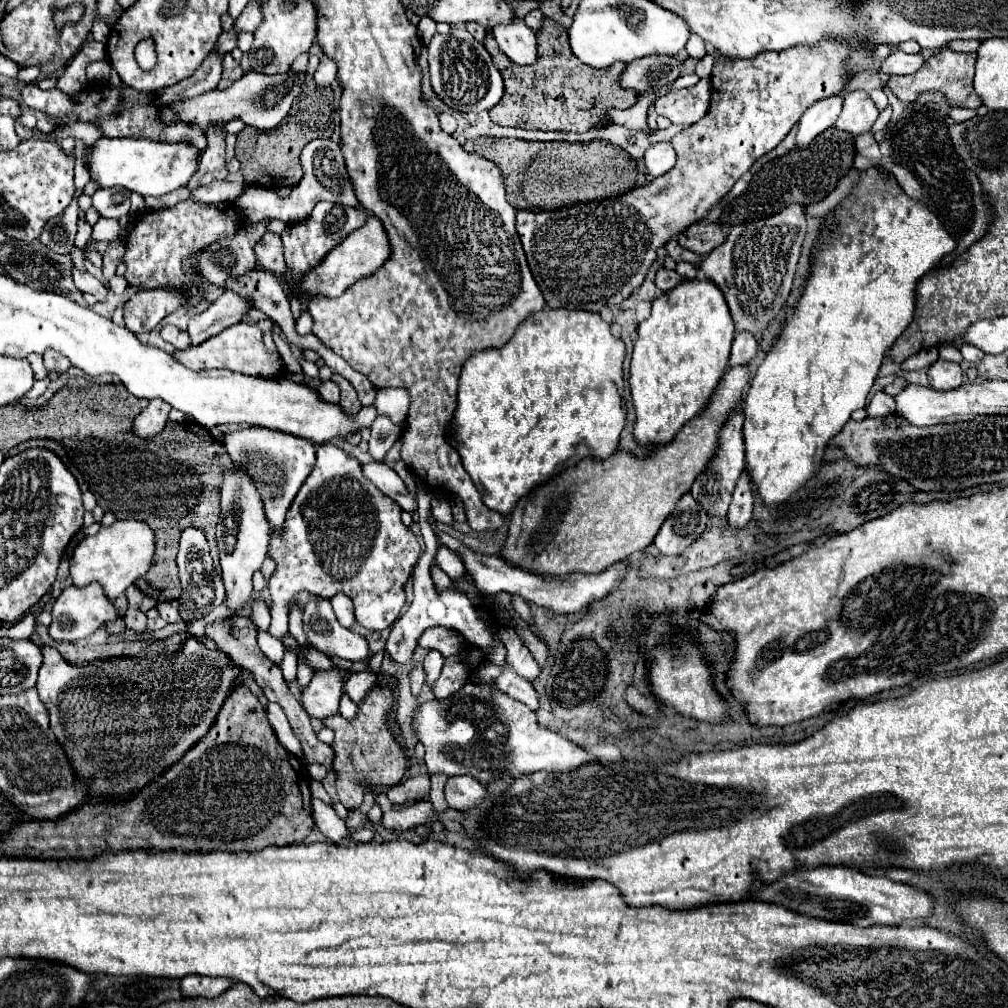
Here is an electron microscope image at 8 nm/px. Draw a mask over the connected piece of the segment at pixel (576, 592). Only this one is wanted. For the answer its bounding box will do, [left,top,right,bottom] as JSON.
[439,534,627,614]

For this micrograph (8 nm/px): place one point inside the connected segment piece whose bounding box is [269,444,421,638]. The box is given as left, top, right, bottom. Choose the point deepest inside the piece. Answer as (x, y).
(333, 541)

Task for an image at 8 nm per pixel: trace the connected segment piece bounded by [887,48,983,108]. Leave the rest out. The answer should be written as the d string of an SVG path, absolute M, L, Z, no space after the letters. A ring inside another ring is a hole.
M941 48L937 54L933 54L915 74L909 76L891 76L887 86L897 94L899 100L905 102L913 102L917 98L917 94L921 94L923 90L943 90L943 94L949 98L949 102L953 106L961 106L961 108L979 108L983 102L981 98L975 94L973 90L973 72L975 72L975 54L961 54L961 52L953 52L951 48Z

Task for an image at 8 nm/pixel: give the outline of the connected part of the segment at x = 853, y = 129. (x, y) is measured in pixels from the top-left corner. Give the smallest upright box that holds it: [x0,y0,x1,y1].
[835,90,879,136]

